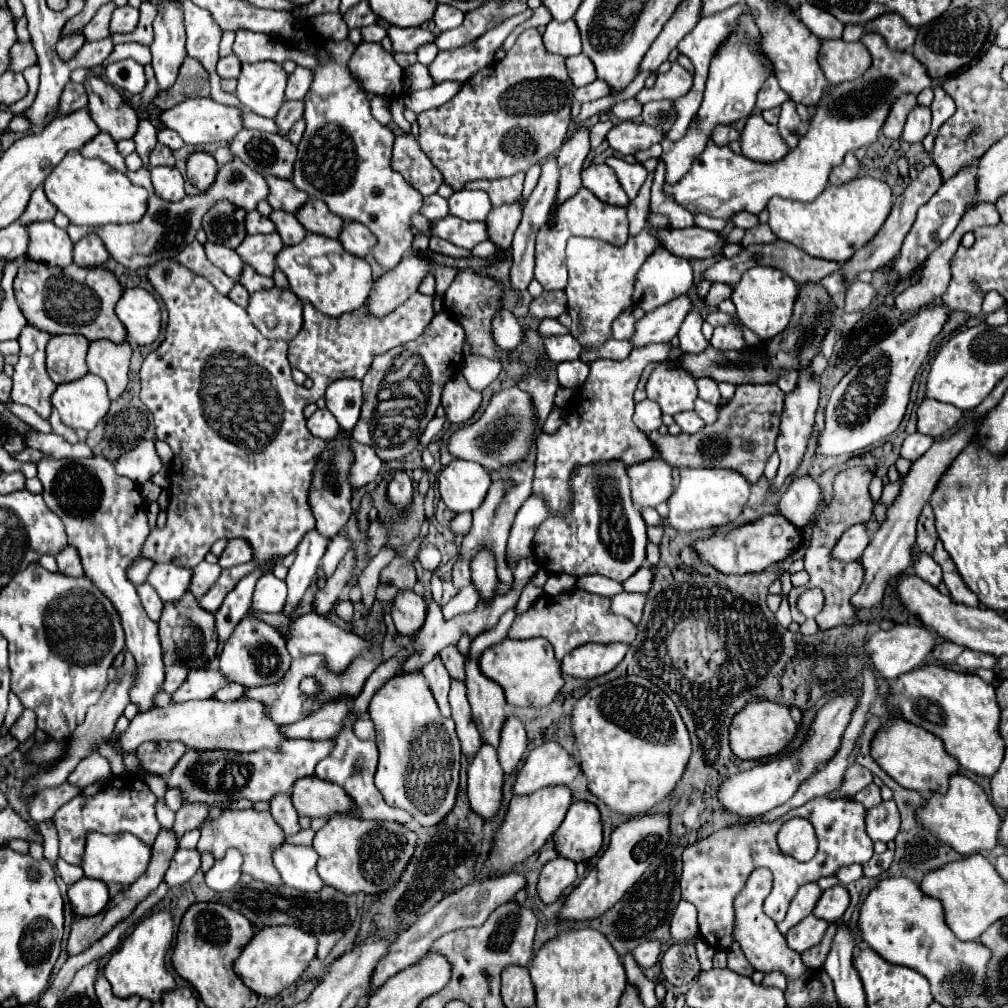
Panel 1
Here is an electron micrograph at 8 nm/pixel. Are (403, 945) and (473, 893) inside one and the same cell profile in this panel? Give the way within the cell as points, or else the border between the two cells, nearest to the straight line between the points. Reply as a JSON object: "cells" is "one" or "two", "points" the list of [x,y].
{"cells":"one","points":[[435,915]]}

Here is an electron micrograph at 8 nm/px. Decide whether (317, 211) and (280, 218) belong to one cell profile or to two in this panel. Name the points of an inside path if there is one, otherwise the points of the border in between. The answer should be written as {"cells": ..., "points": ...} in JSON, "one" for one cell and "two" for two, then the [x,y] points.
{"cells":"two","points":[[294,213],[294,216],[296,216],[298,222],[300,222],[300,224],[304,226],[305,231],[307,232]]}

